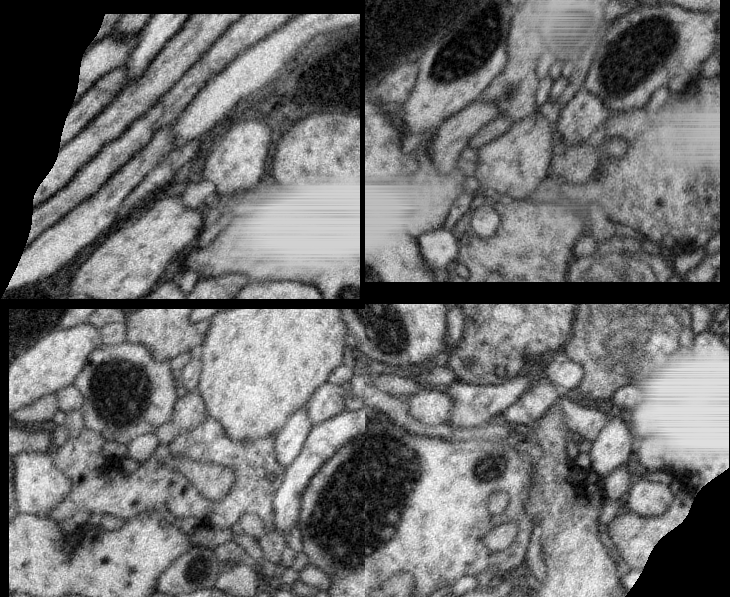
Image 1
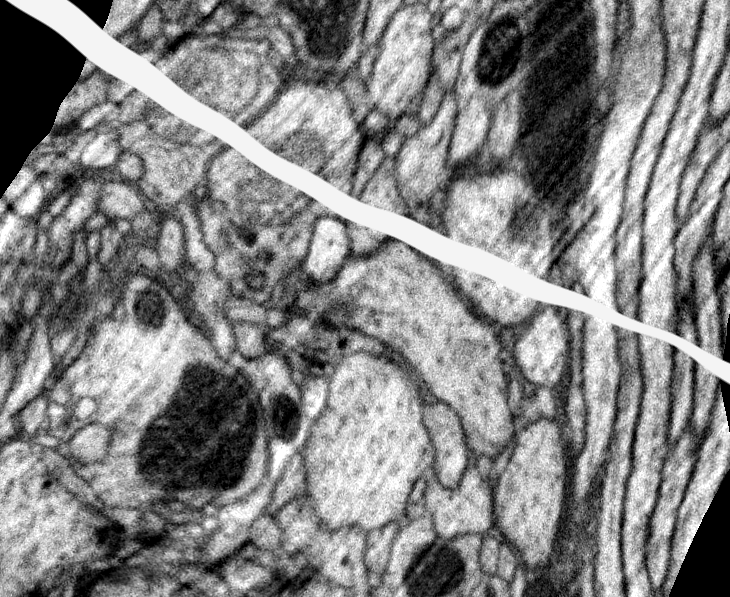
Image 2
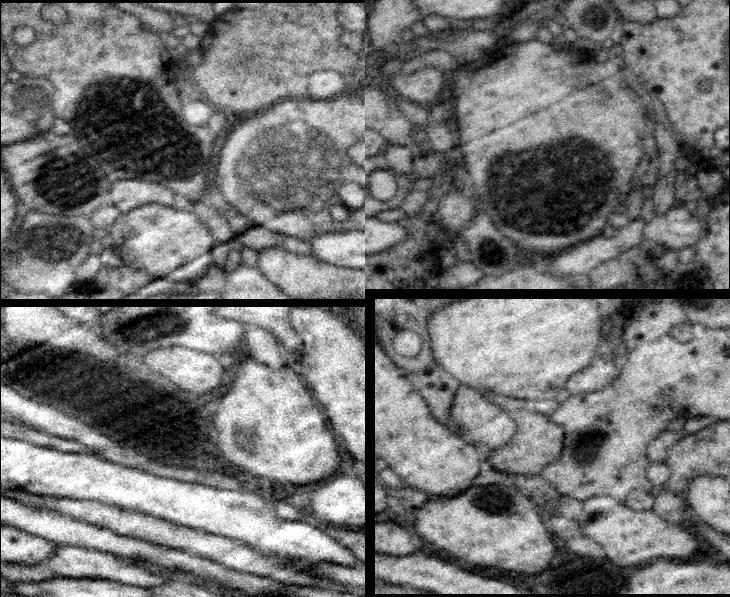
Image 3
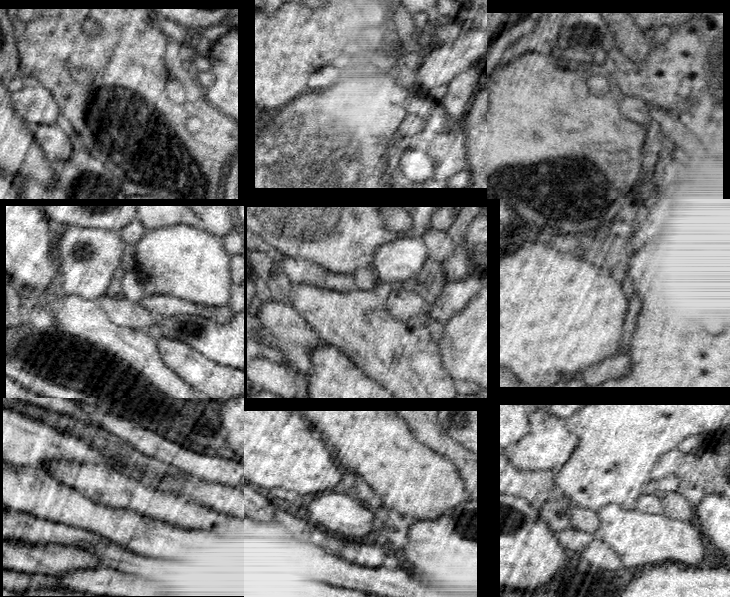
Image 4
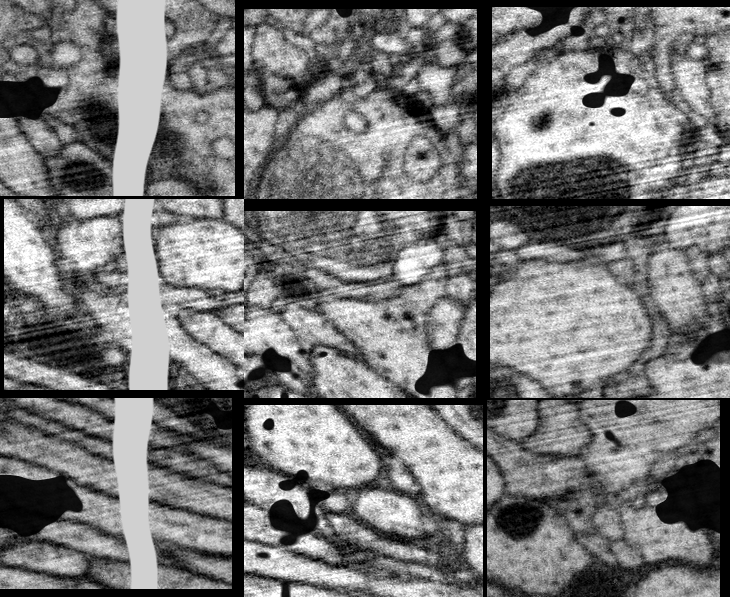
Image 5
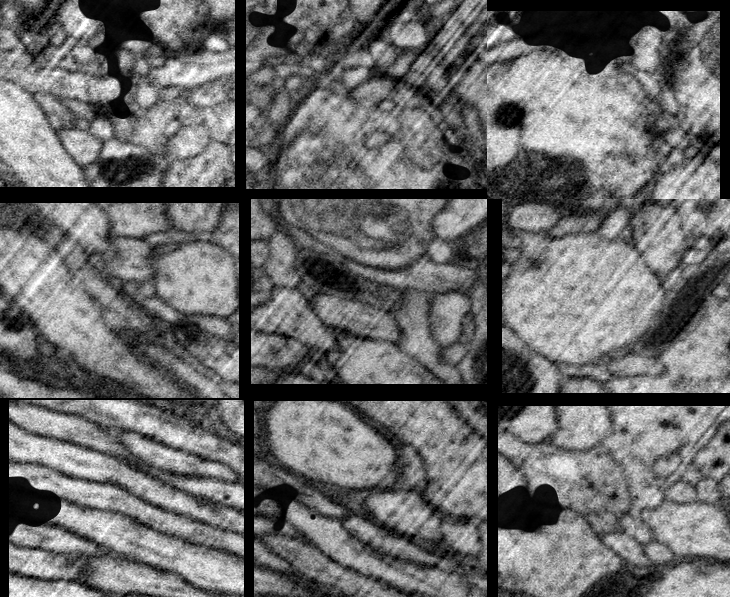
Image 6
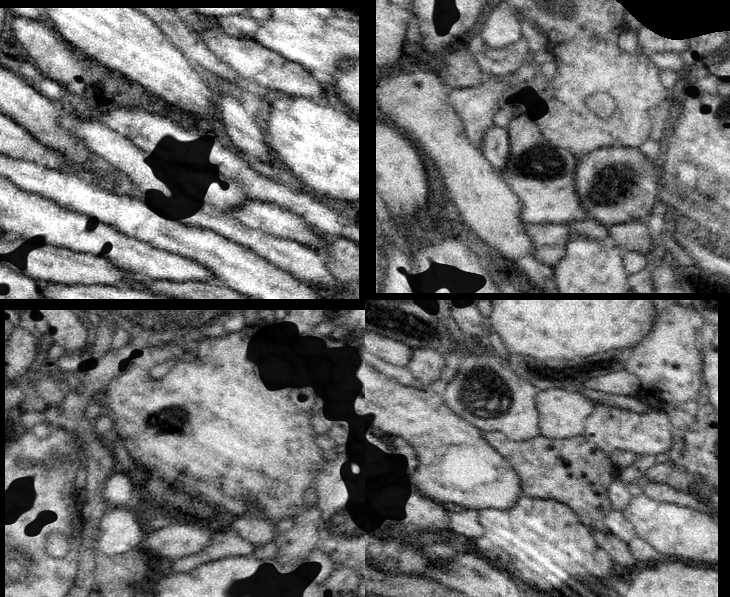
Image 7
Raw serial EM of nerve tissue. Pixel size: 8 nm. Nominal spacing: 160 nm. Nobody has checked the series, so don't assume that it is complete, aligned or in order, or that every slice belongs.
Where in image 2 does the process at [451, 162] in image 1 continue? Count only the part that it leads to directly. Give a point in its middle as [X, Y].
[423, 159]

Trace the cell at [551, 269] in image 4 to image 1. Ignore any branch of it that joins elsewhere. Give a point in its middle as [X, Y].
[263, 355]

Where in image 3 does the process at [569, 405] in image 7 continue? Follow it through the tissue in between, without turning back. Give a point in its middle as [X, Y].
[538, 442]

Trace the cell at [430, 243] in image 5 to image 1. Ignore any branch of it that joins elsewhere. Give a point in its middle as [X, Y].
[438, 249]

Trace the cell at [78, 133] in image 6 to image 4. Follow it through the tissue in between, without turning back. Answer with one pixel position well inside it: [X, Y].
[56, 144]

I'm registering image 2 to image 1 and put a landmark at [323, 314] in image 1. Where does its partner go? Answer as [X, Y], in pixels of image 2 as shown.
[378, 359]

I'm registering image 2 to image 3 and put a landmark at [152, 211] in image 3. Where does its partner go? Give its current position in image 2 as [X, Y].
[390, 45]

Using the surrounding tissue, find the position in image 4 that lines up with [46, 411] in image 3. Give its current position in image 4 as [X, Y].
[48, 395]

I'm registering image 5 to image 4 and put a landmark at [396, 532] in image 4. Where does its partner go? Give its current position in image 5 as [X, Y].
[432, 525]

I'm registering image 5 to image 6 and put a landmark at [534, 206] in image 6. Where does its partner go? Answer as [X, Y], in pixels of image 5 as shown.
[535, 223]

